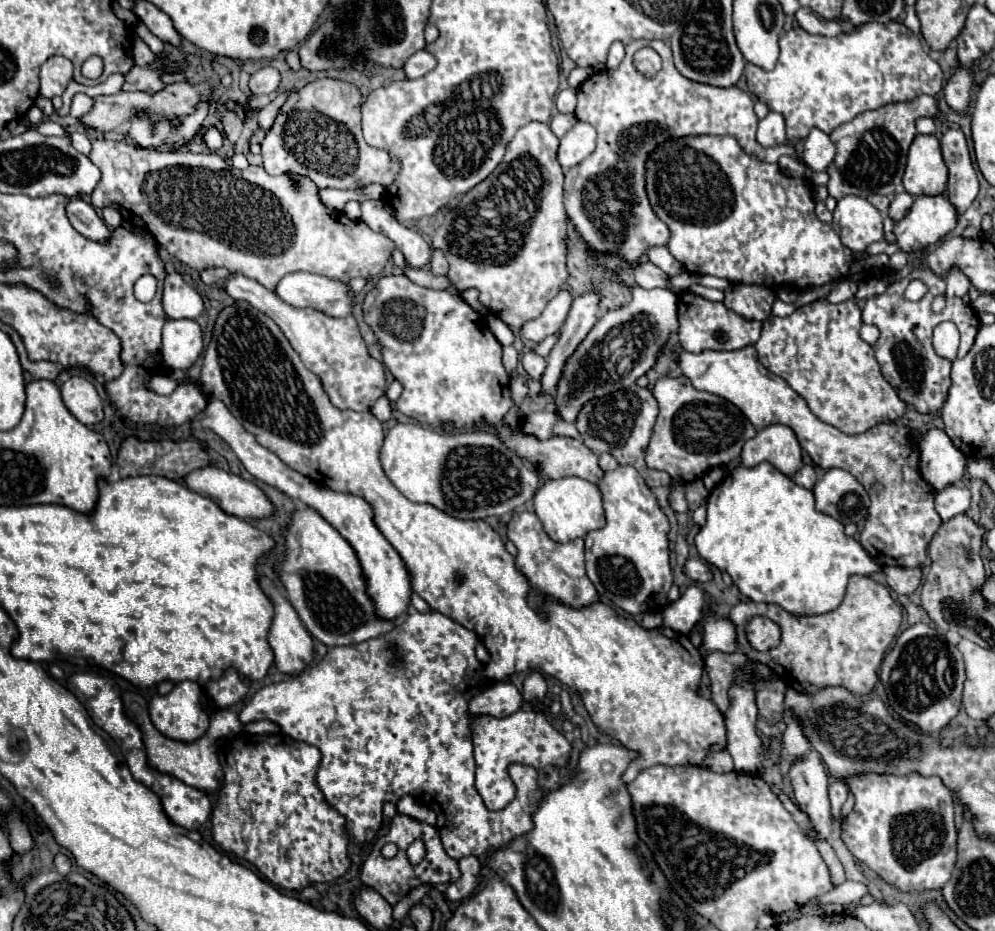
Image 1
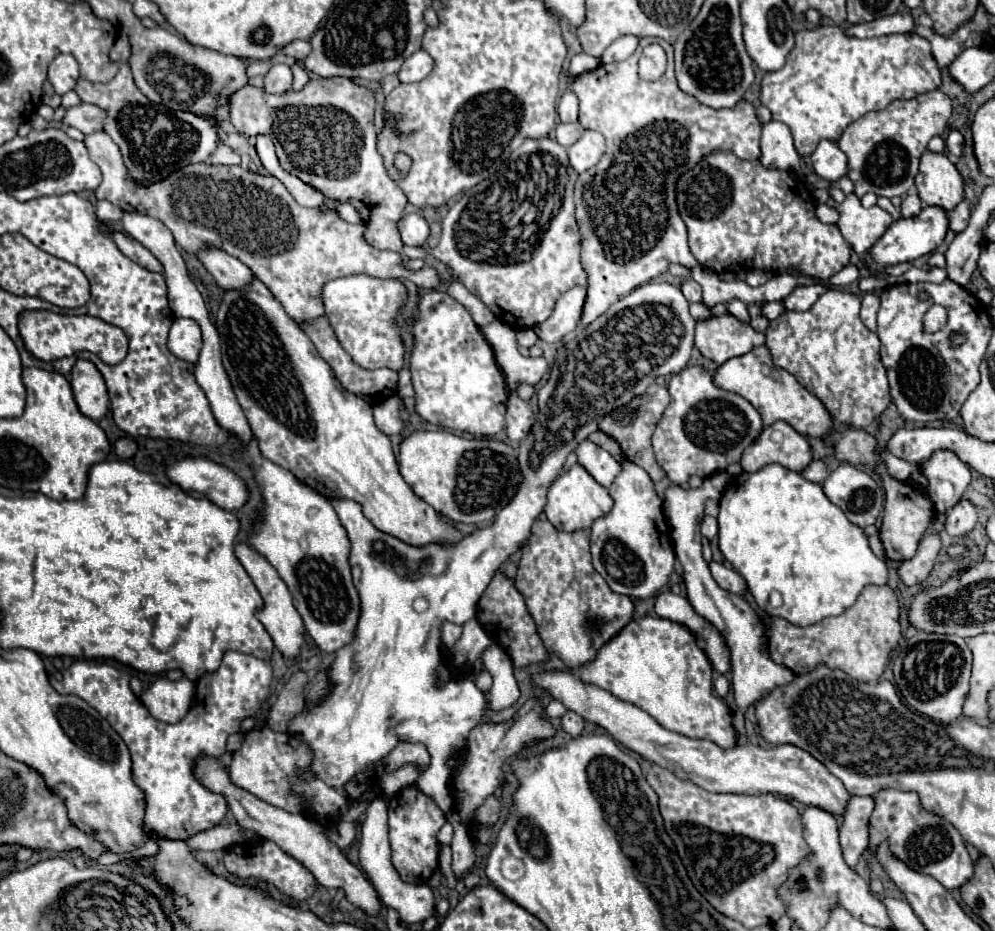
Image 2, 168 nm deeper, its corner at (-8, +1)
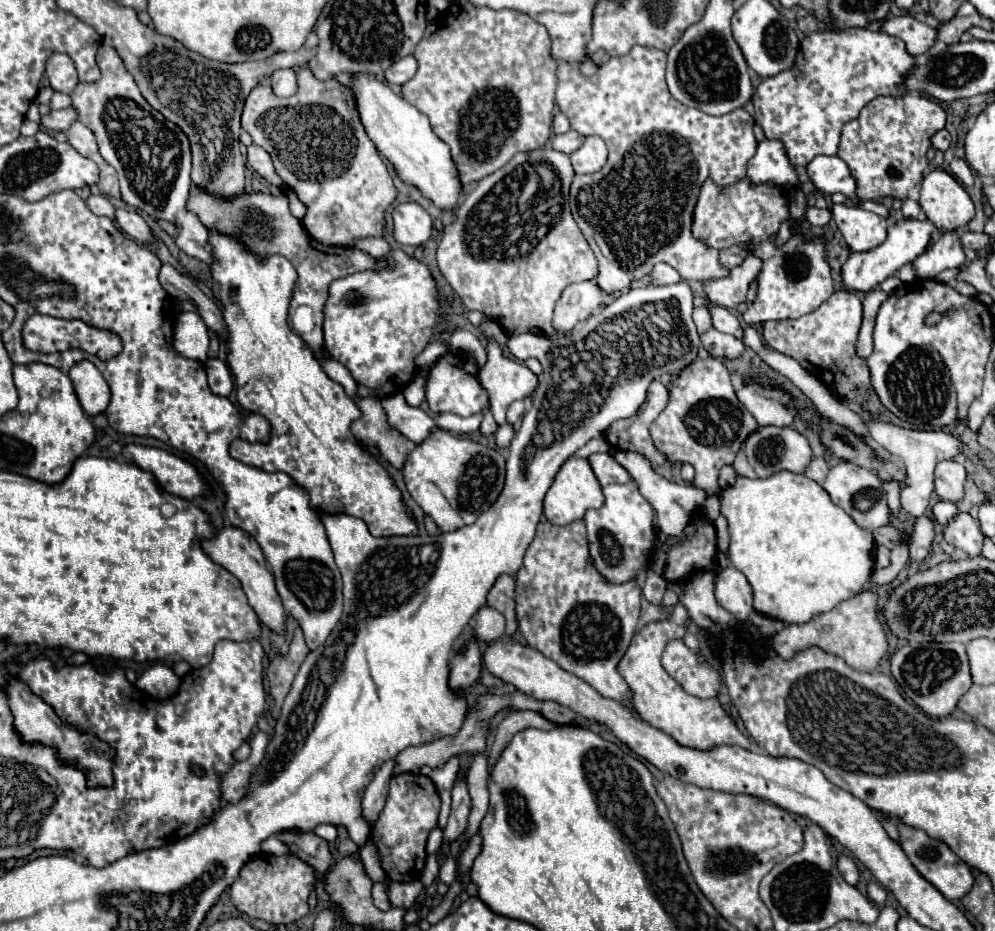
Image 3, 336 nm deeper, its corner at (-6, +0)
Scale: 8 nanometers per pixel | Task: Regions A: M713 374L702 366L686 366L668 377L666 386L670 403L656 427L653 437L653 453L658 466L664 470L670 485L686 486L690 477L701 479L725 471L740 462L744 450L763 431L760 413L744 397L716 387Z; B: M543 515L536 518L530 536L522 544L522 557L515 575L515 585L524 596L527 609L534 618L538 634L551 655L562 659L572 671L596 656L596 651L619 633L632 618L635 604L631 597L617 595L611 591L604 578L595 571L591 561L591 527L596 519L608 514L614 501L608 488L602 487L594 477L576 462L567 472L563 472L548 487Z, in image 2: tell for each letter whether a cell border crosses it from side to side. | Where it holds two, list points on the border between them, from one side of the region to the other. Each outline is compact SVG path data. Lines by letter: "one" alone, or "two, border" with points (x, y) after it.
A: one
B: two, border (543, 514), (559, 530), (568, 532), (581, 528), (590, 530)

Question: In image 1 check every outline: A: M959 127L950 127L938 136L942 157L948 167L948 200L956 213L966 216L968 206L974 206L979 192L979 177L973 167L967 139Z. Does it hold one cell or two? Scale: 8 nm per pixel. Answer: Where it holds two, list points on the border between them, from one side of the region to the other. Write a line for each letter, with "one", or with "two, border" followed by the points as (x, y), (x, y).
A: one

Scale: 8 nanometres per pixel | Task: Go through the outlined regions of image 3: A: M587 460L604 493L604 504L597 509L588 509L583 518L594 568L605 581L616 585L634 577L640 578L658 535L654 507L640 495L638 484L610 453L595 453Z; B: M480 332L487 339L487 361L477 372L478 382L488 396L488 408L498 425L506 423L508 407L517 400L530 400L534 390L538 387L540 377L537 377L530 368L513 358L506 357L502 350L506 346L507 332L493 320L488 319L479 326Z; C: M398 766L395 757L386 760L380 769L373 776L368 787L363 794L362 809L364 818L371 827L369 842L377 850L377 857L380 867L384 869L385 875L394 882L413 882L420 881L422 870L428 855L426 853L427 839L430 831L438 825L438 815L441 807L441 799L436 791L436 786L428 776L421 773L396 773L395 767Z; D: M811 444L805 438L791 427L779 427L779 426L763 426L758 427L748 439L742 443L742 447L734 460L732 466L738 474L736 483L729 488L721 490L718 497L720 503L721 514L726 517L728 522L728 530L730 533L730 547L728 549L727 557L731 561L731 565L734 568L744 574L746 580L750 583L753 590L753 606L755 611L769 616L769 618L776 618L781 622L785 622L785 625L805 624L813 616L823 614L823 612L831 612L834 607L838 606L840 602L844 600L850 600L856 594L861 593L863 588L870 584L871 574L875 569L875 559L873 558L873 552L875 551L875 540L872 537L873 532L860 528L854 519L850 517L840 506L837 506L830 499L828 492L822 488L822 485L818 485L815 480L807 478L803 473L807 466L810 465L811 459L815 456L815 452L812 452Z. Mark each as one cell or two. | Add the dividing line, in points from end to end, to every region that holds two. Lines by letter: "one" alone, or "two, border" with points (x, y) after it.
A: two, border (630, 478), (625, 483), (611, 482), (602, 487)
B: one
C: two, border (395, 775), (389, 780), (383, 807), (376, 815), (372, 826)
D: two, border (802, 473), (784, 469), (764, 478), (738, 477)

